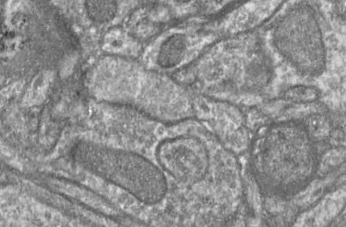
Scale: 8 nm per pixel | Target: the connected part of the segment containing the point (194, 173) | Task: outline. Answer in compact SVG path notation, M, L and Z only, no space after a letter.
M176 138L159 146L158 160L161 165L185 183L200 180L208 168L207 152L195 138Z

